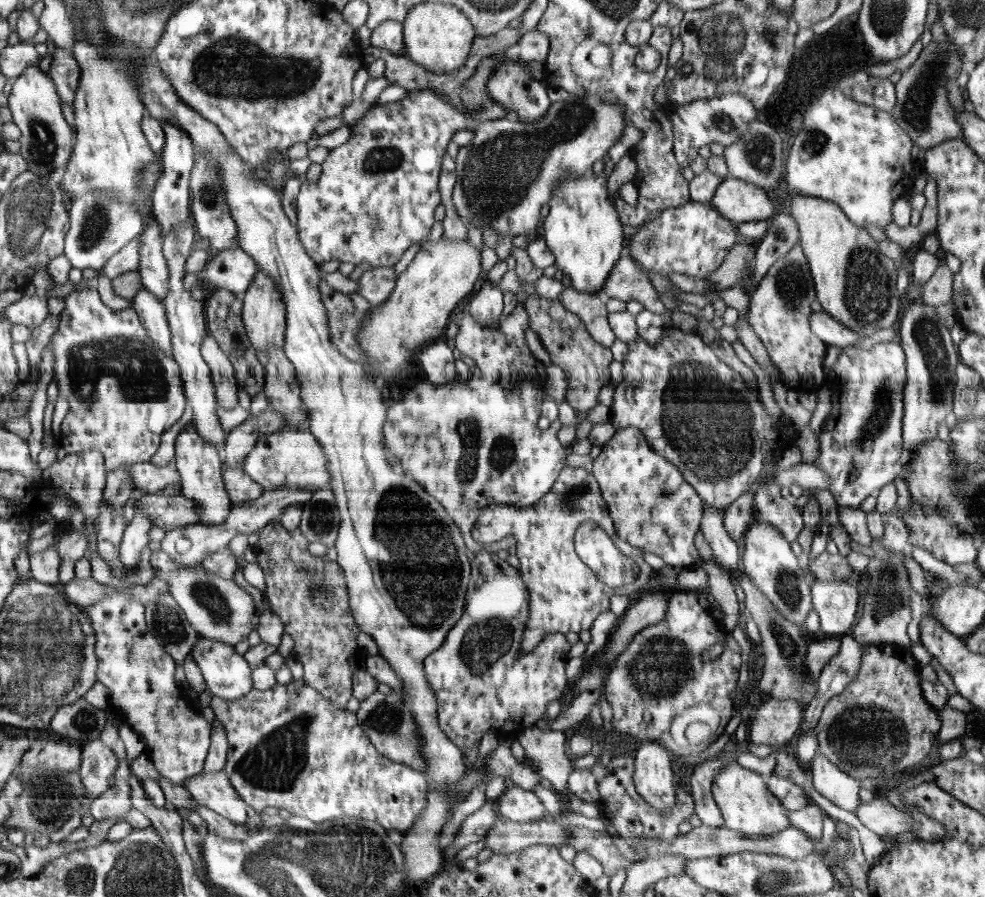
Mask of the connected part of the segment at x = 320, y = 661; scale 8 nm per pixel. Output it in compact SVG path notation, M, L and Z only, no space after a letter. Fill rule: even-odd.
M278 520L268 522L268 525L252 538L254 539L252 548L258 560L257 566L264 572L266 578L265 596L272 612L283 622L285 632L294 639L296 645L292 656L303 666L303 681L308 686L315 687L324 698L331 699L337 707L346 709L346 702L352 694L352 672L354 672L354 668L348 664L348 658L360 652L356 641L356 635L360 630L353 612L348 610L346 586L349 584L344 584L340 566L336 561L326 562L324 557L310 556L307 536L304 536L299 529L288 531Z

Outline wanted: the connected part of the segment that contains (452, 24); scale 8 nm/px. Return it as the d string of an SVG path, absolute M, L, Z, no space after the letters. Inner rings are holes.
M438 2L417 4L401 25L408 58L430 73L452 74L464 67L470 58L476 38L475 27L472 27L471 19L455 6Z

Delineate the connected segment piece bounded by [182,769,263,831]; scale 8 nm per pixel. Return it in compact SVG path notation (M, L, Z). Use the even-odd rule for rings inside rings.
M224 769L220 772L202 772L190 777L182 788L187 790L194 801L250 831L257 831L263 822L262 813L244 802L239 792L232 787Z

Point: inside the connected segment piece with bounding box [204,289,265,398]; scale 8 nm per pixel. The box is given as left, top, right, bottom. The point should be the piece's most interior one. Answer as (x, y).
(223, 309)

